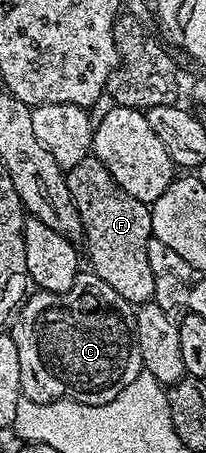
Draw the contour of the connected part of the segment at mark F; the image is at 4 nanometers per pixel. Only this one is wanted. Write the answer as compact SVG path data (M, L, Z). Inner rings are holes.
M91 155L80 159L66 173L70 200L80 215L82 236L86 253L90 256L89 268L112 291L137 307L147 304L154 296L154 272L148 267L148 243L152 236L150 205L140 199L132 199L116 179Z

